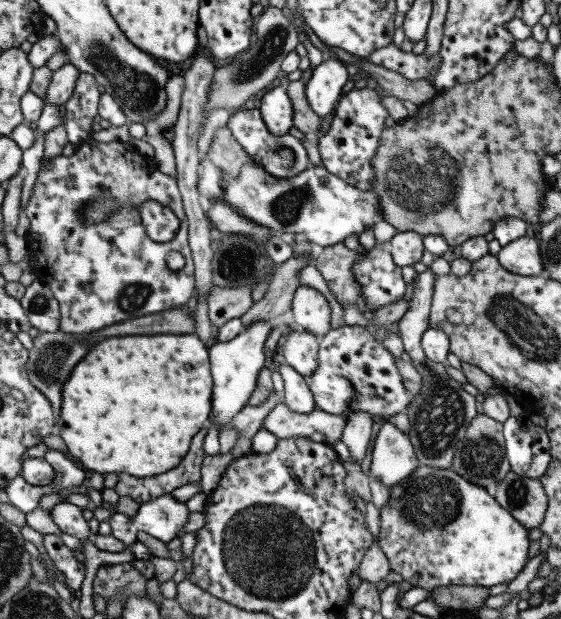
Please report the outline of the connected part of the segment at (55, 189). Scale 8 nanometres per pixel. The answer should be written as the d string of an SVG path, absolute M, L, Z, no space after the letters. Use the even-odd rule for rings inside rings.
M89 139L80 144L72 155L41 157L30 199L24 208L29 220L28 234L25 236L29 245L26 258L29 261L29 272L33 278L45 284L57 300L59 330L80 335L130 318L186 305L194 291L193 260L187 245L187 218L175 178L156 170L152 159L140 155L126 143L112 141L103 144ZM100 199L110 199L120 208L102 223L85 225L79 219L79 214L84 211L86 203ZM146 200L167 207L179 220L178 230L168 242L154 242L145 233L136 209ZM168 252L180 252L184 258L182 269L170 270L165 266Z

